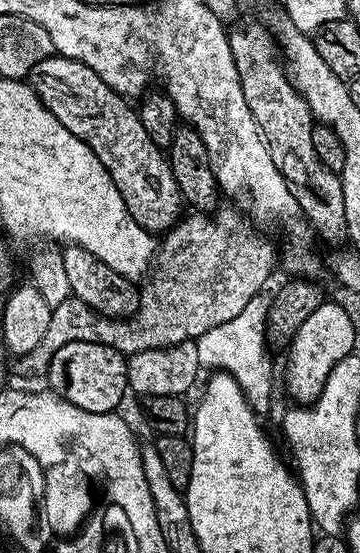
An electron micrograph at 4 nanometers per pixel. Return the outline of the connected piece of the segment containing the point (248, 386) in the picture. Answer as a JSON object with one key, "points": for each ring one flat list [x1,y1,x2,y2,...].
{"points":[[256,296,230,323,215,327,212,332,214,357,207,356,204,361,207,368,230,374,246,395,251,409,260,417,266,416,272,405,272,363,267,344,269,306,265,296]]}

